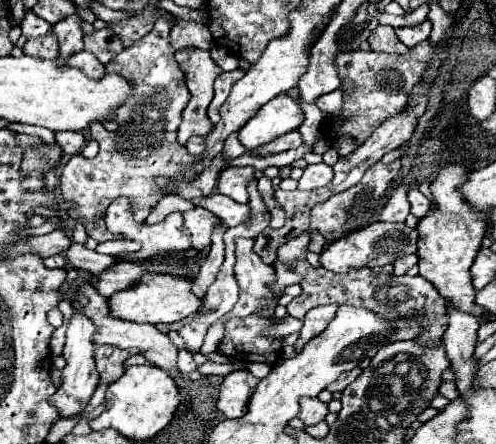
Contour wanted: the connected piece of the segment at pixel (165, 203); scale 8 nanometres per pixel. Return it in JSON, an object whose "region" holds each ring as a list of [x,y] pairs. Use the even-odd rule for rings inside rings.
{"region":[[[168,195],[168,197],[162,197],[150,211],[150,215],[146,217],[146,225],[154,225],[154,223],[162,223],[166,219],[166,215],[174,213],[174,211],[188,211],[188,209],[194,209],[192,201],[180,197],[180,195]]]}

